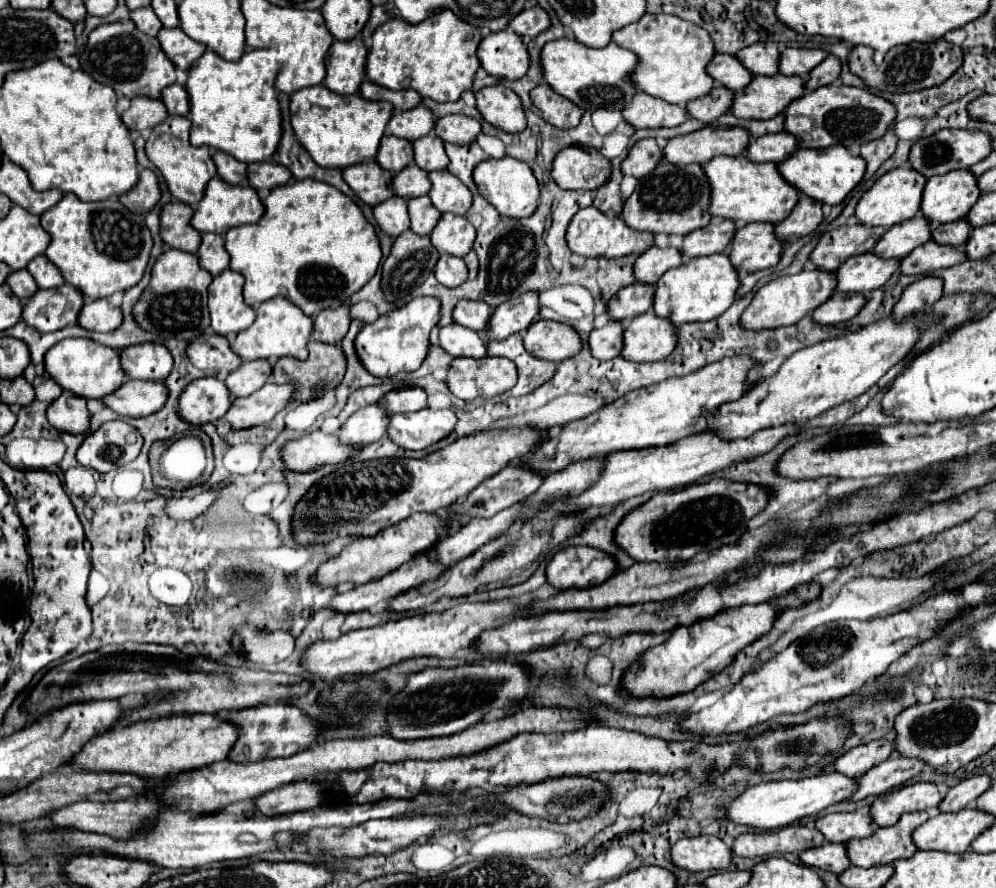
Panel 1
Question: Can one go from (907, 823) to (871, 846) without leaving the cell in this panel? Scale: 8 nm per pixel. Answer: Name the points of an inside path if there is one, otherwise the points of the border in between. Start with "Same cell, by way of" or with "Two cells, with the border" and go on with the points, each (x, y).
Same cell, by way of (892, 836), (874, 852)

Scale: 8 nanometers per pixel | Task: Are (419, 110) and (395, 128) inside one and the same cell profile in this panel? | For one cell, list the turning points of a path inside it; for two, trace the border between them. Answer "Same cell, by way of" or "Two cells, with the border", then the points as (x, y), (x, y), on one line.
Same cell, by way of (410, 126), (398, 130)

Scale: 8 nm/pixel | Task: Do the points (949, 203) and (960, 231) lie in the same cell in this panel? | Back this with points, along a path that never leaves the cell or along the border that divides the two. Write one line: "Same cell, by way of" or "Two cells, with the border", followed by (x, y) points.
Two cells, with the border (932, 225), (952, 223), (952, 221), (957, 221), (958, 219), (966, 218)

